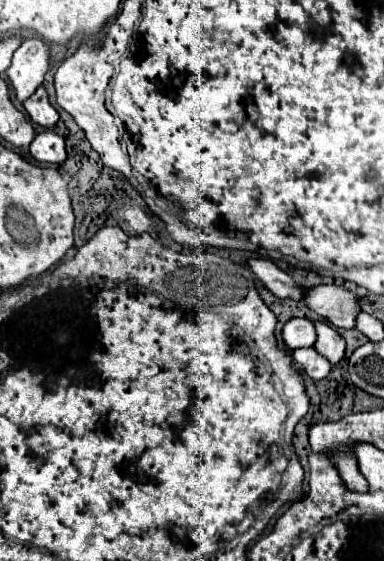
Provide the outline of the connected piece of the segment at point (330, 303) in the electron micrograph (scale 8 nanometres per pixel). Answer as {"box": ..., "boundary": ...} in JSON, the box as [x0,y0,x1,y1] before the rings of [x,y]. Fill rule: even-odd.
{"box":[302,286,360,328],"boundary":[[[314,286],[306,292],[306,298],[302,300],[312,312],[326,318],[336,328],[354,328],[356,314],[360,312],[358,298],[338,286]]]}

